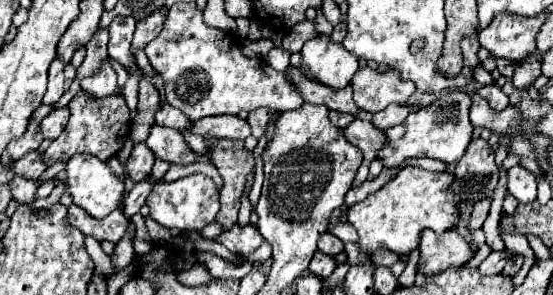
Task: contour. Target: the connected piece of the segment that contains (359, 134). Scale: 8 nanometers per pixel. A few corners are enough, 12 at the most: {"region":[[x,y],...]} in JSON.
{"region":[[354,119],[344,131],[346,139],[364,153],[352,184],[367,179],[370,163],[386,143],[386,133],[370,121]]}

